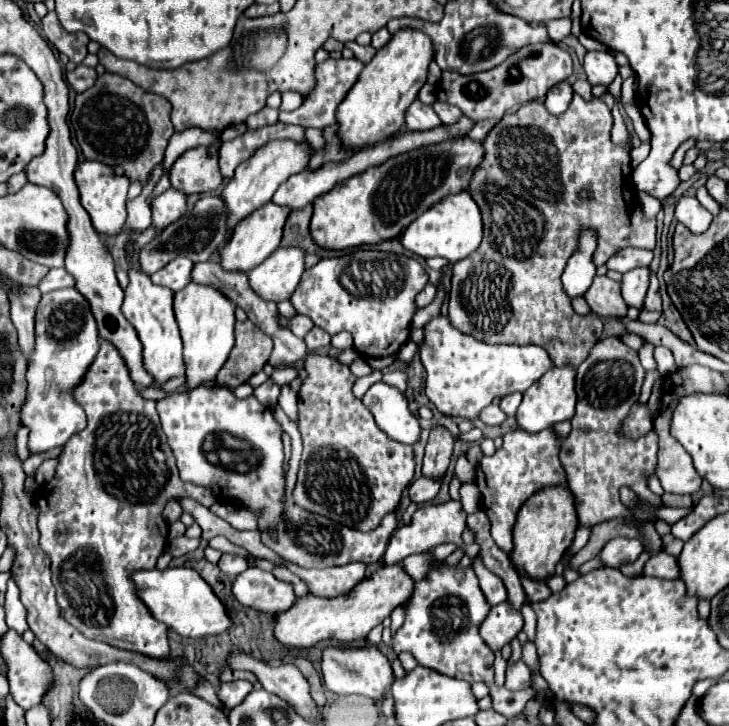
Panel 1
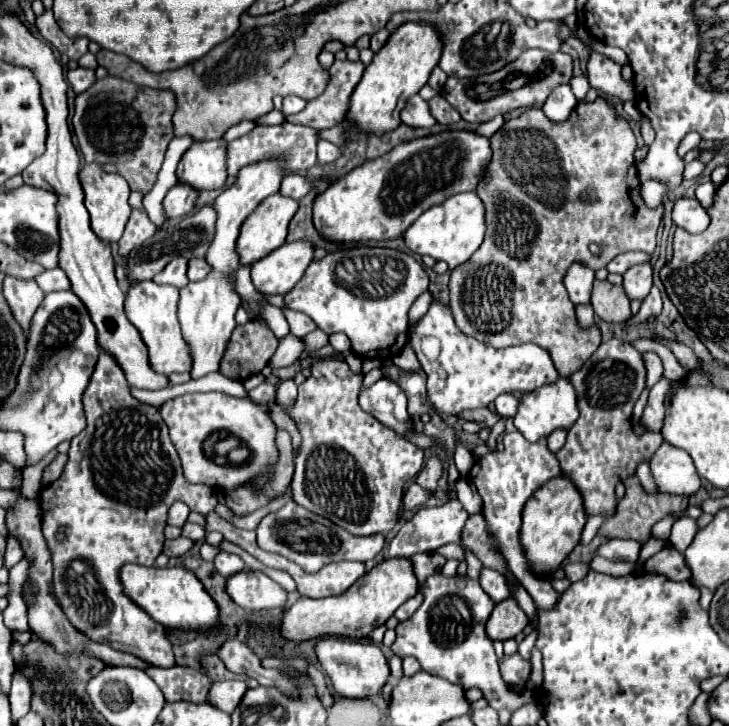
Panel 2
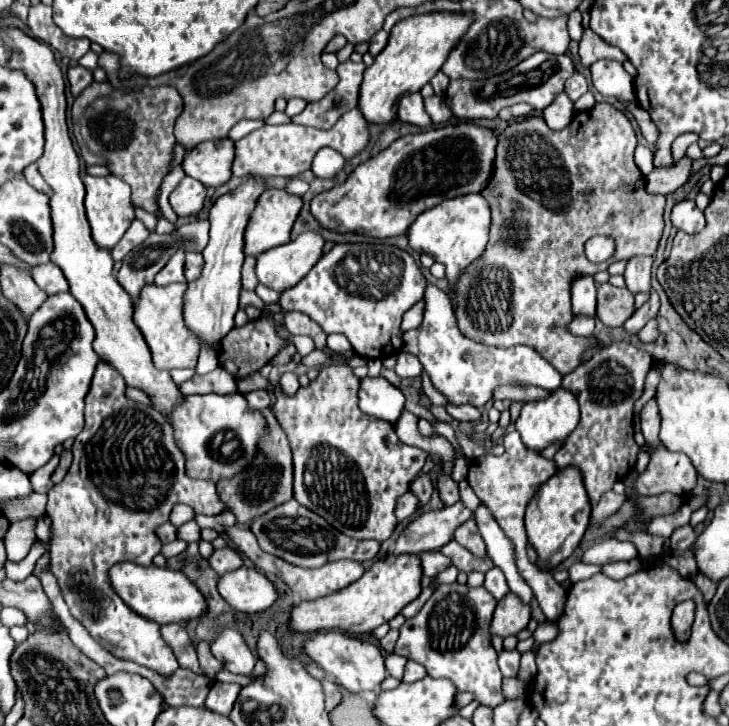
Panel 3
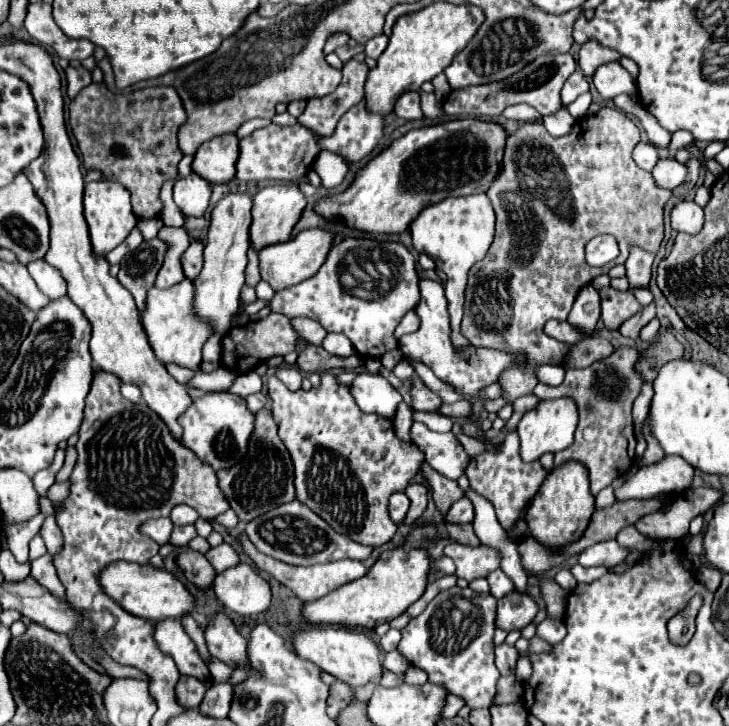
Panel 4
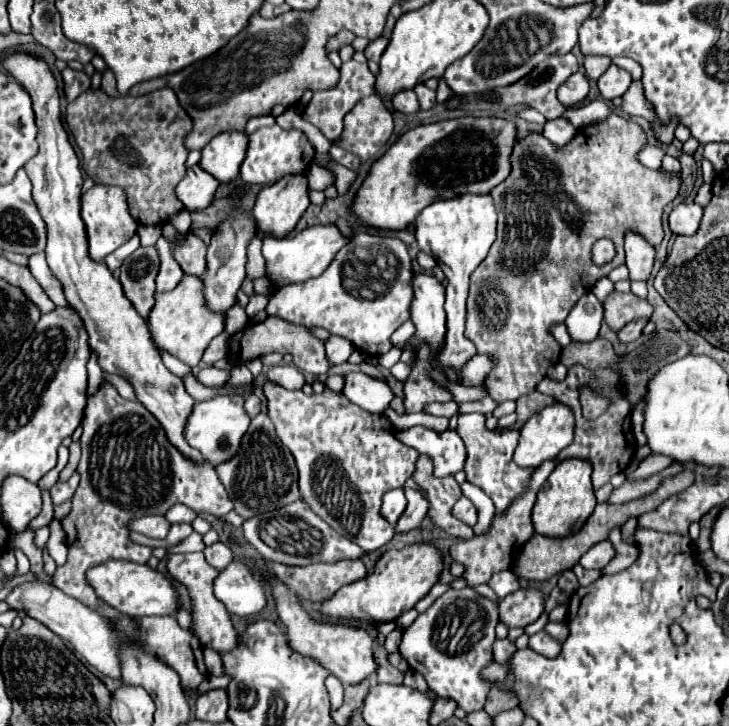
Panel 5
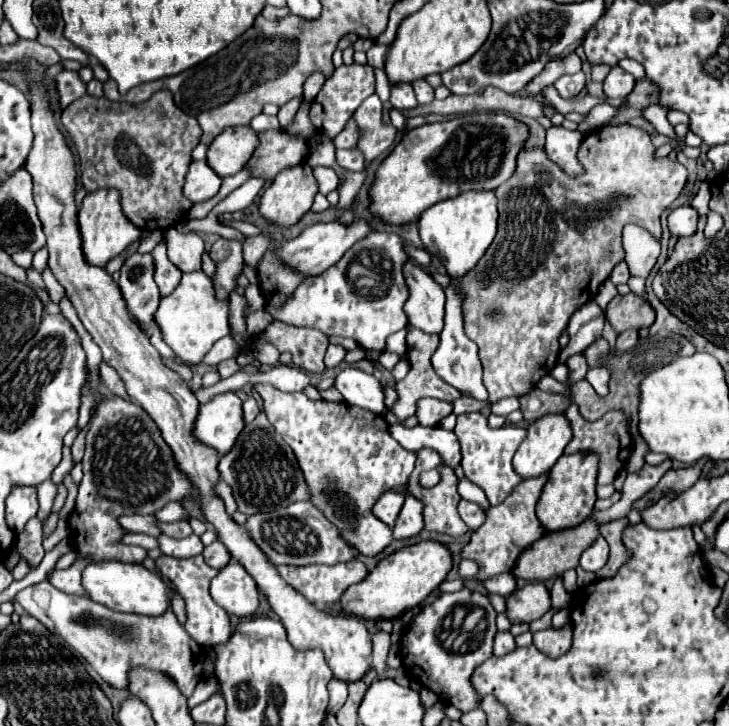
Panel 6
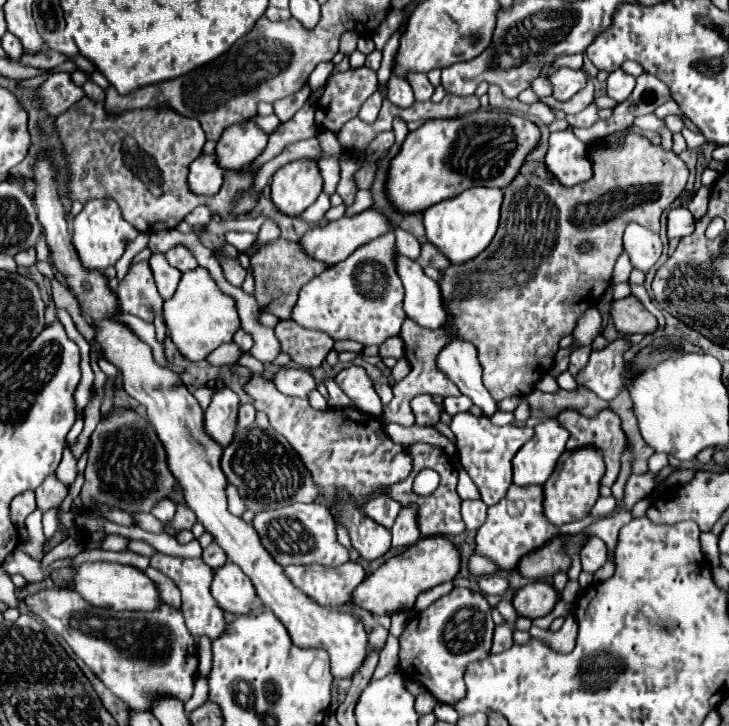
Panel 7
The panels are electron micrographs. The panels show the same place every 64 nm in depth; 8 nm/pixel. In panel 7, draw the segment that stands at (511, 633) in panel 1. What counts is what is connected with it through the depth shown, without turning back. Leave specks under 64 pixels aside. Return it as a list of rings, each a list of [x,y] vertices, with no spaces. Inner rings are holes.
[[[530,582],[514,594],[512,606],[518,616],[524,618],[540,618],[546,616],[556,604],[556,590],[548,582]]]

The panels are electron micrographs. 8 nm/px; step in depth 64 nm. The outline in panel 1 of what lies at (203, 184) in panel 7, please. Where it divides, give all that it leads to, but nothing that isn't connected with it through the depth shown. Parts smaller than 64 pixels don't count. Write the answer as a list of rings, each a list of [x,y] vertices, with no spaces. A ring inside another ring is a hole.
[[[166,190],[152,200],[152,226],[162,230],[176,222],[186,212],[186,194],[176,190]]]

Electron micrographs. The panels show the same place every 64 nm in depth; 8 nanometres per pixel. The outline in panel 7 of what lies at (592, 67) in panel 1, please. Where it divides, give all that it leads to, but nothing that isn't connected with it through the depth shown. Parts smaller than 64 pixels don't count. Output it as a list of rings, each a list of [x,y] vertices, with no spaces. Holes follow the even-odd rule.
[[[614,70],[606,80],[606,90],[610,98],[614,98],[616,102],[624,102],[632,94],[634,84],[636,84],[634,76],[626,74],[624,70]]]

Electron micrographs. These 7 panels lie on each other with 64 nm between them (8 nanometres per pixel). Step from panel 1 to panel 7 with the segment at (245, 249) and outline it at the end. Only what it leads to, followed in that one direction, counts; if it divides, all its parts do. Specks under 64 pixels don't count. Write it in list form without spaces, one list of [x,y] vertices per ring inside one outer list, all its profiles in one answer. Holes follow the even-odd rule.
[[[310,158],[294,160],[272,176],[270,200],[280,214],[300,216],[322,192],[318,164]]]

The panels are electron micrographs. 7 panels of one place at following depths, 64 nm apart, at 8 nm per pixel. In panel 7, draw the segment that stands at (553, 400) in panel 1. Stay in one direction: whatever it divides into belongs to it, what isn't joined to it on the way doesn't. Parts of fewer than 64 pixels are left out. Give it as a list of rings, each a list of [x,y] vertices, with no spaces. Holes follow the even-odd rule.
[[[544,420],[534,426],[534,436],[518,450],[512,460],[514,484],[544,484],[552,474],[570,432],[556,420]]]

